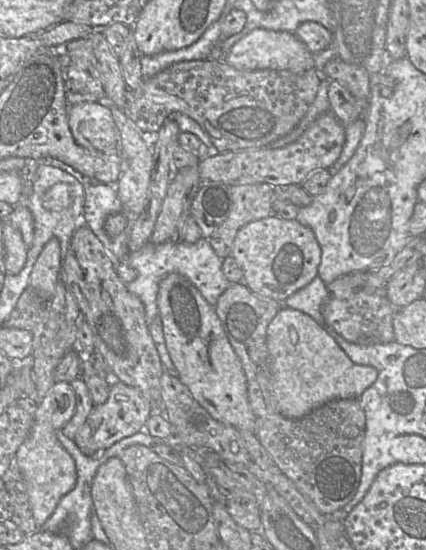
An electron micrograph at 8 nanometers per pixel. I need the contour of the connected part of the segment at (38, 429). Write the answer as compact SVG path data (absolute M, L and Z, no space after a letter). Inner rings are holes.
M56 382L38 403L28 438L17 451L17 465L26 485L33 518L38 527L51 517L60 499L76 484L76 466L71 455L58 440L57 433L71 420L76 410L75 392L68 382Z

